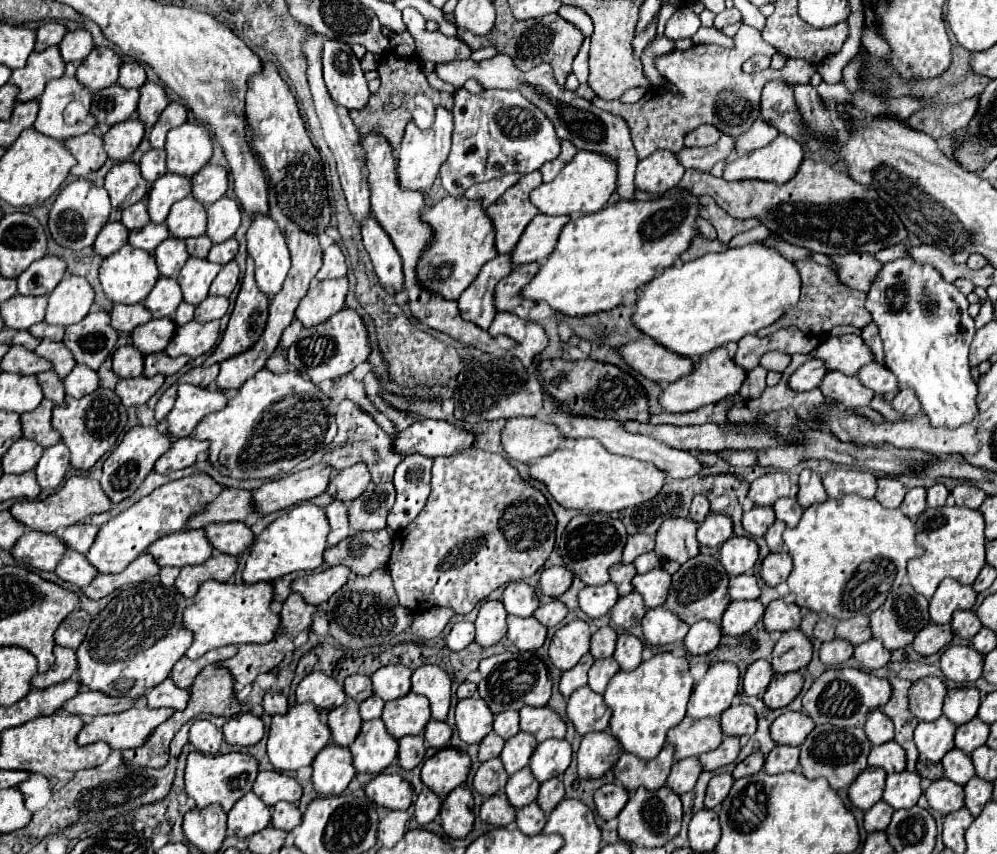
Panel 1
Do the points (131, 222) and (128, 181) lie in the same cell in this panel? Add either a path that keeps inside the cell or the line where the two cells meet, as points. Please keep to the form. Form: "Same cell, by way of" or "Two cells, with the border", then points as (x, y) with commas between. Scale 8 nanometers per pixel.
Two cells, with the border (122, 210), (145, 199)

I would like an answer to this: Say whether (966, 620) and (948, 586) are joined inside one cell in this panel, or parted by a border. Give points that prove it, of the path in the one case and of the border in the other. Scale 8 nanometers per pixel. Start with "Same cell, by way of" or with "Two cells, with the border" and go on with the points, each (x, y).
Two cells, with the border (950, 624), (952, 621), (952, 616), (955, 614), (955, 611), (972, 609)

